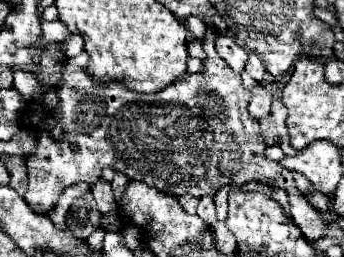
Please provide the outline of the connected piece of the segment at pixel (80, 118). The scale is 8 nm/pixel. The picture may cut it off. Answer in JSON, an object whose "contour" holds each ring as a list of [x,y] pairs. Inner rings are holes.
{"contour":[[[206,23],[206,35],[202,39],[202,47],[208,53],[202,71],[198,71],[196,75],[184,75],[180,79],[176,79],[174,83],[170,83],[166,89],[156,91],[156,93],[146,93],[146,95],[138,95],[136,91],[126,91],[126,87],[122,87],[122,83],[108,83],[108,85],[100,85],[92,79],[92,75],[88,73],[88,55],[82,51],[80,55],[72,57],[66,61],[64,67],[64,75],[62,75],[62,83],[58,85],[58,97],[62,101],[60,109],[54,113],[42,111],[36,105],[28,105],[20,117],[22,127],[26,129],[38,129],[38,149],[36,155],[26,159],[26,167],[28,167],[28,193],[26,193],[26,203],[32,207],[34,213],[46,215],[50,209],[54,209],[56,201],[60,199],[60,195],[64,193],[64,189],[76,185],[76,183],[88,183],[94,185],[100,177],[100,171],[104,167],[112,167],[124,175],[128,175],[134,181],[144,181],[150,187],[156,187],[164,193],[170,195],[194,195],[194,197],[204,197],[204,195],[214,195],[220,187],[226,185],[226,177],[230,183],[240,185],[248,183],[248,181],[260,181],[266,183],[272,179],[272,183],[280,189],[284,189],[290,195],[290,209],[292,209],[292,219],[294,223],[302,229],[302,235],[308,239],[318,239],[328,231],[328,223],[324,219],[324,213],[318,211],[316,207],[312,207],[306,199],[306,195],[302,195],[296,189],[294,177],[290,171],[284,171],[284,167],[278,161],[270,161],[264,151],[266,151],[266,141],[260,135],[260,127],[258,121],[252,119],[248,115],[248,103],[250,103],[250,91],[246,91],[242,87],[240,75],[234,73],[226,61],[218,55],[214,43],[218,39],[218,31],[214,31],[214,25]],[[56,121],[64,127],[66,137],[62,141],[54,141],[52,137],[44,135],[40,129],[50,127],[50,123]]]}

